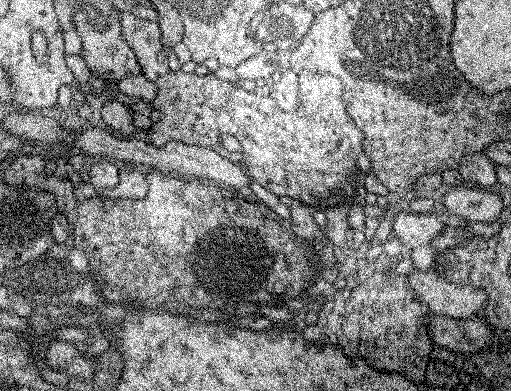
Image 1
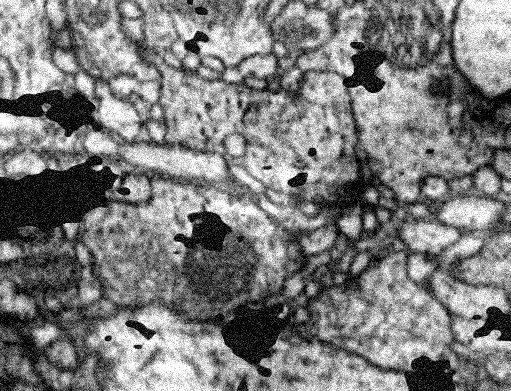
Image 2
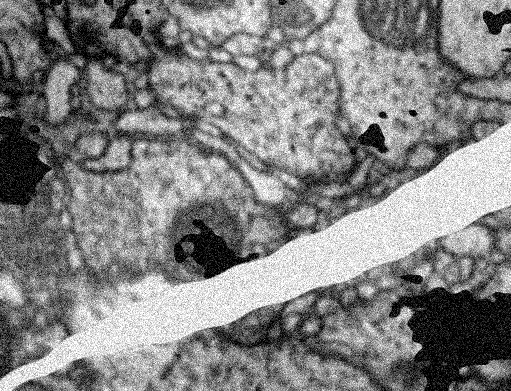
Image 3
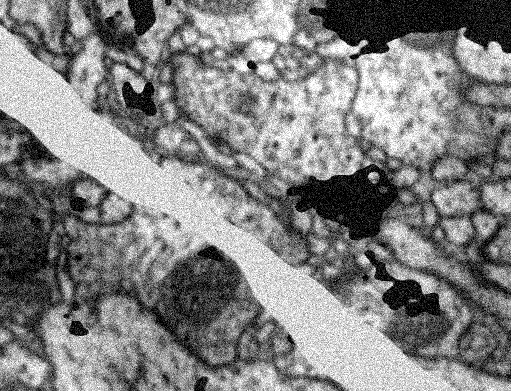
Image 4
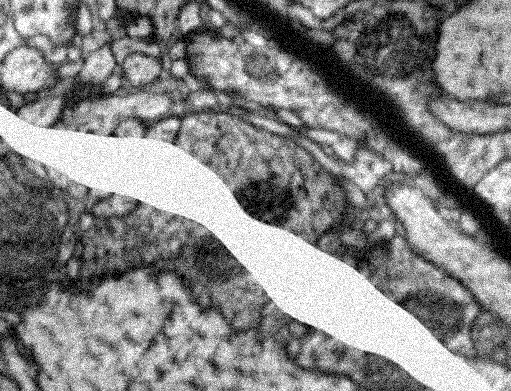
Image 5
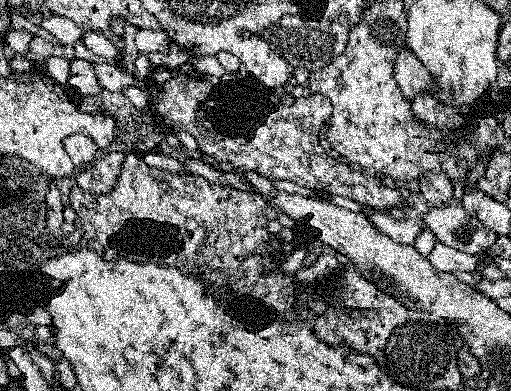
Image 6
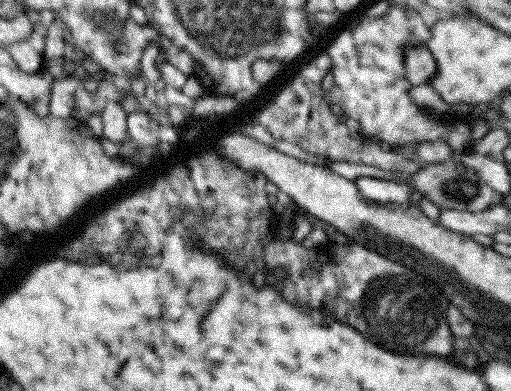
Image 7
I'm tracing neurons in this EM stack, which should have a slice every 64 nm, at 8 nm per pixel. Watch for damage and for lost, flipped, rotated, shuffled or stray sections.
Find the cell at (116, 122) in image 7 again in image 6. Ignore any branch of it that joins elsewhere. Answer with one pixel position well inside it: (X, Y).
(84, 80)

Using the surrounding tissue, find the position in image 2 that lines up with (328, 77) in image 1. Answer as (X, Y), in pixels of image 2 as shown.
(338, 76)

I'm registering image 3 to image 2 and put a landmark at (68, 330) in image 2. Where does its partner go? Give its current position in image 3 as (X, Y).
(62, 317)

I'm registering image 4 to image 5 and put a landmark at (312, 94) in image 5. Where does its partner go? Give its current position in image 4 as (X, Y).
(287, 139)

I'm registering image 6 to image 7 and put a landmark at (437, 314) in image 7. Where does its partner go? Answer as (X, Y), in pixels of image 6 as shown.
(448, 353)

